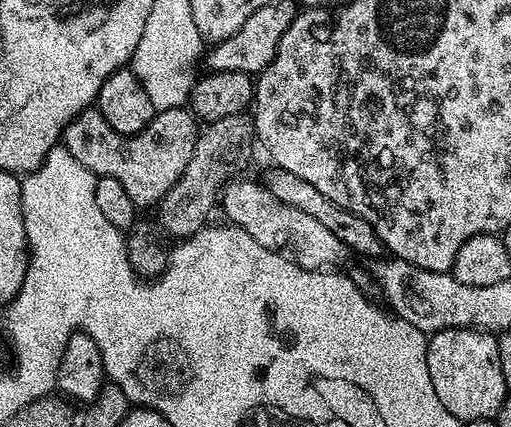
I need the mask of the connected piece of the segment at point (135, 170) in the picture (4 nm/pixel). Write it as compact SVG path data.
M99 108L85 109L64 129L62 143L74 159L97 177L113 177L126 187L138 207L155 206L178 183L196 150L198 121L187 108L161 109L140 133L119 133L110 127Z

